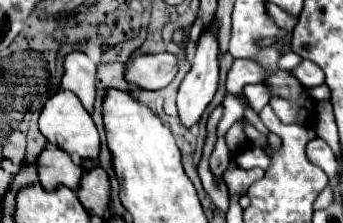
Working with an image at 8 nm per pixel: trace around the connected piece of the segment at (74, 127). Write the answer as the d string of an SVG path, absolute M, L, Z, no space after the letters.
M68 90L56 92L44 104L44 110L42 110L38 122L40 122L40 132L48 138L48 142L52 146L58 146L60 150L66 150L70 156L88 158L88 160L94 160L100 156L100 136L92 122L92 116L84 110L80 100L72 92L68 92Z

